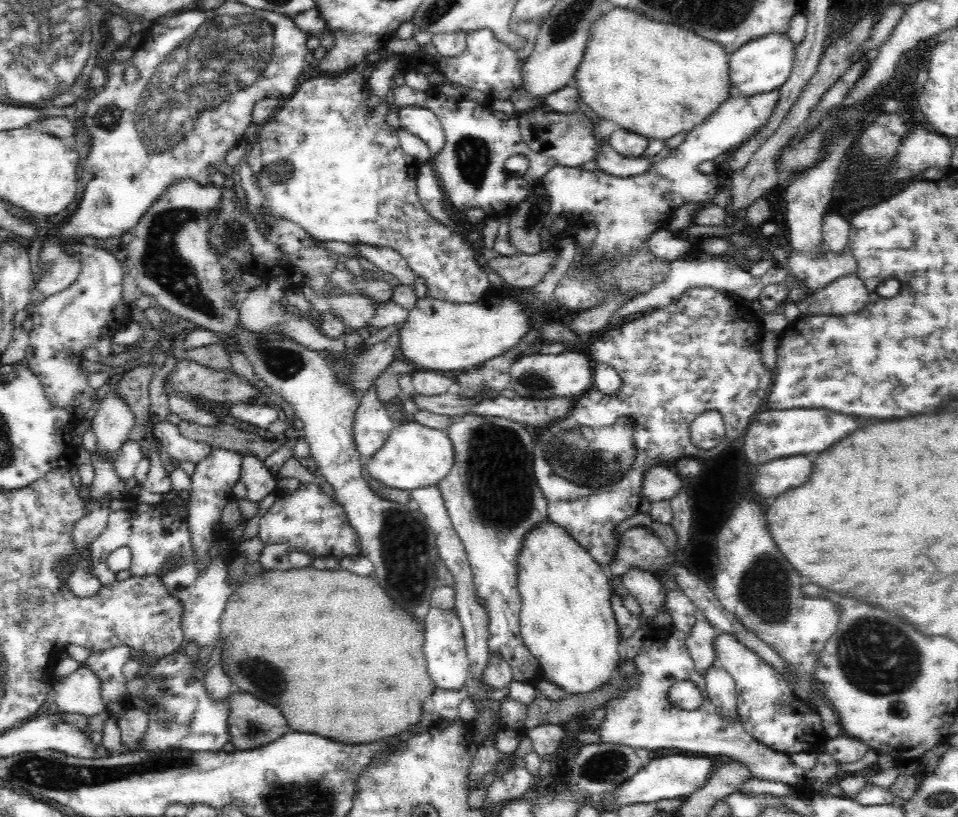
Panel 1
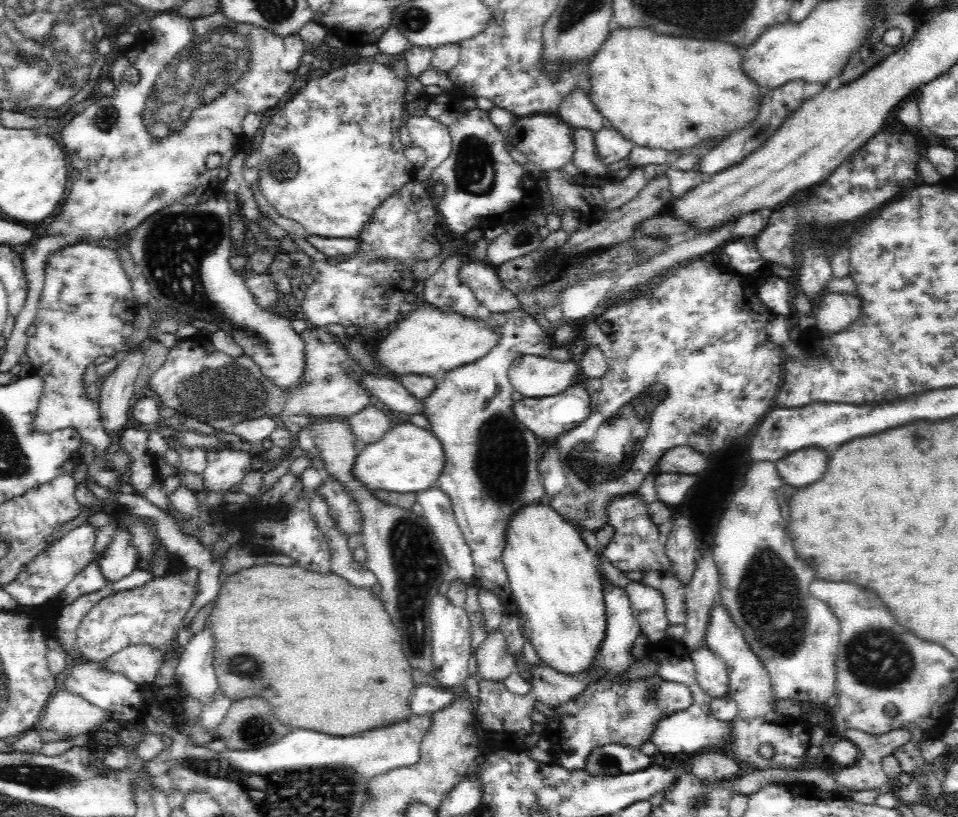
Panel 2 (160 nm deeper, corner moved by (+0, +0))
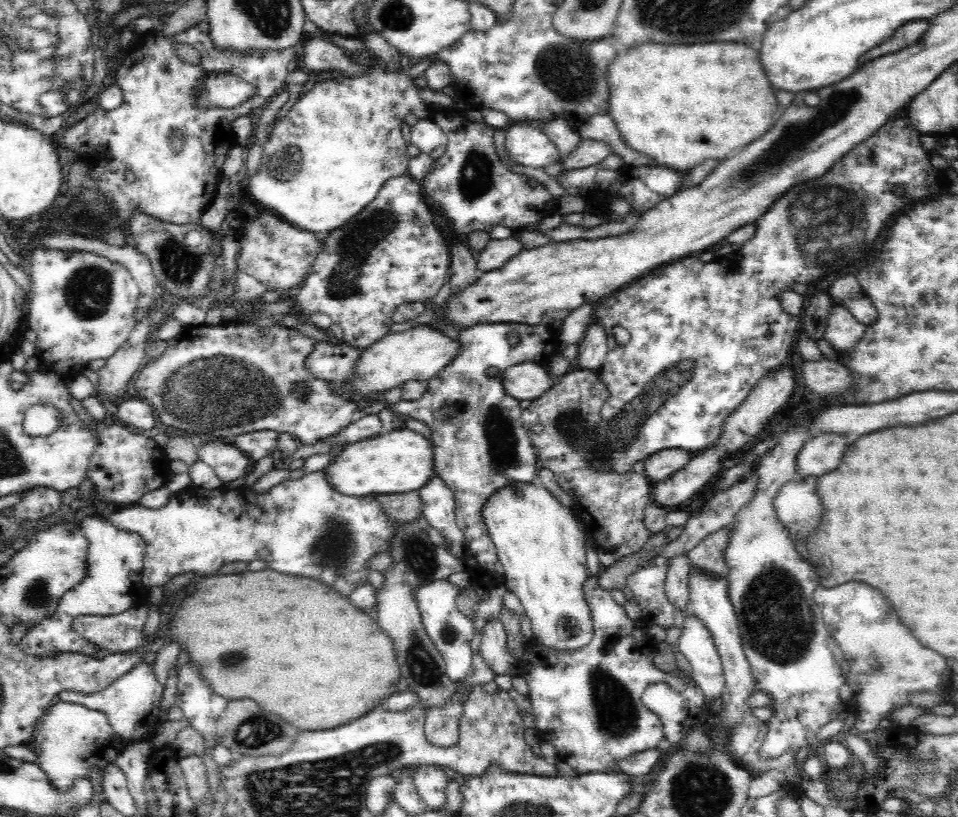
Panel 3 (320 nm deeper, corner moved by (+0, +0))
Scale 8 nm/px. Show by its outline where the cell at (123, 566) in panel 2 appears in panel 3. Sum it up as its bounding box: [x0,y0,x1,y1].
[20,515,148,659]

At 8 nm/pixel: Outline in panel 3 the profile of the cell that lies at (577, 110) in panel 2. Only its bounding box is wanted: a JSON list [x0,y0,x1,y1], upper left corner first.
[579,115,654,168]

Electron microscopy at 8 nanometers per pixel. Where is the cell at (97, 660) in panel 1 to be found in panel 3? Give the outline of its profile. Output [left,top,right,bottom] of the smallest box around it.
[57,662,165,743]

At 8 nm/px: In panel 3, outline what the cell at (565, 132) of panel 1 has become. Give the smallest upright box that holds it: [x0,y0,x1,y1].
[504,122,559,168]

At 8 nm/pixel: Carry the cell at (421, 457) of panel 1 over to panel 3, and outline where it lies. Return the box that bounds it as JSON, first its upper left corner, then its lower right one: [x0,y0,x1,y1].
[325,429,433,497]

